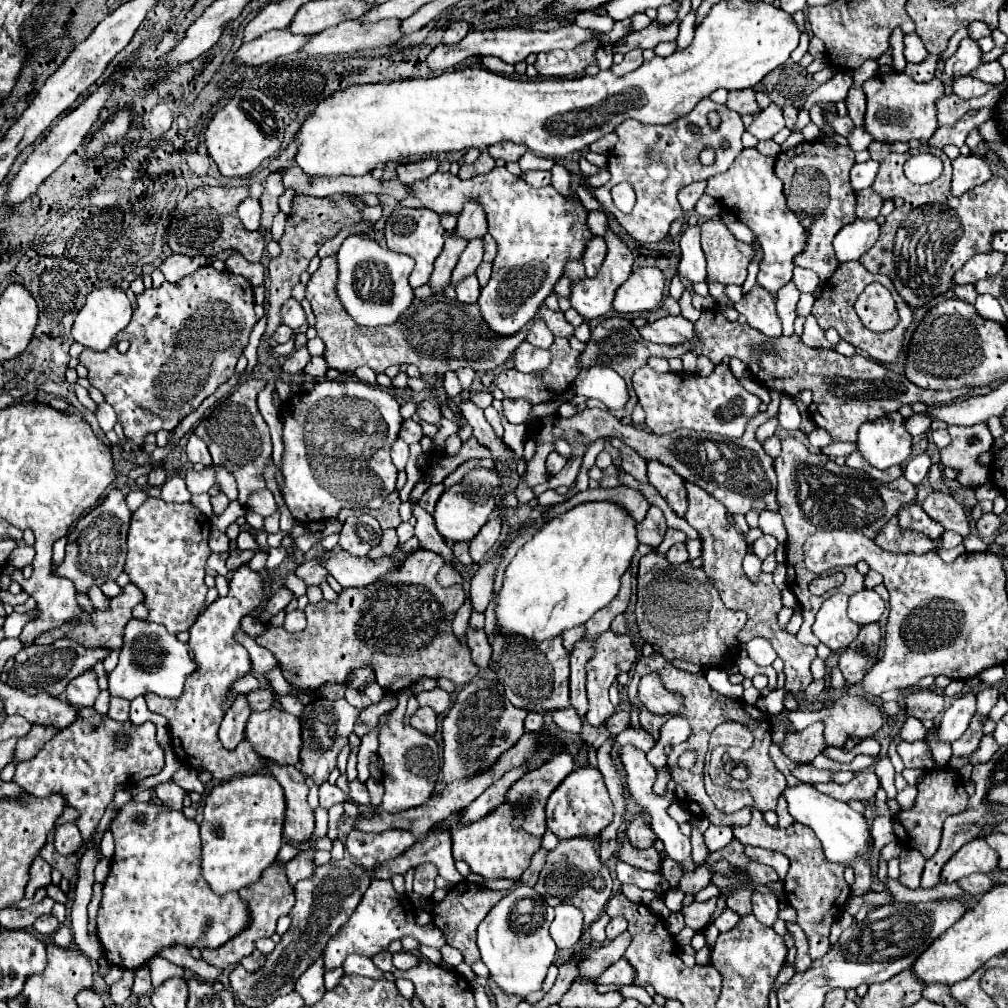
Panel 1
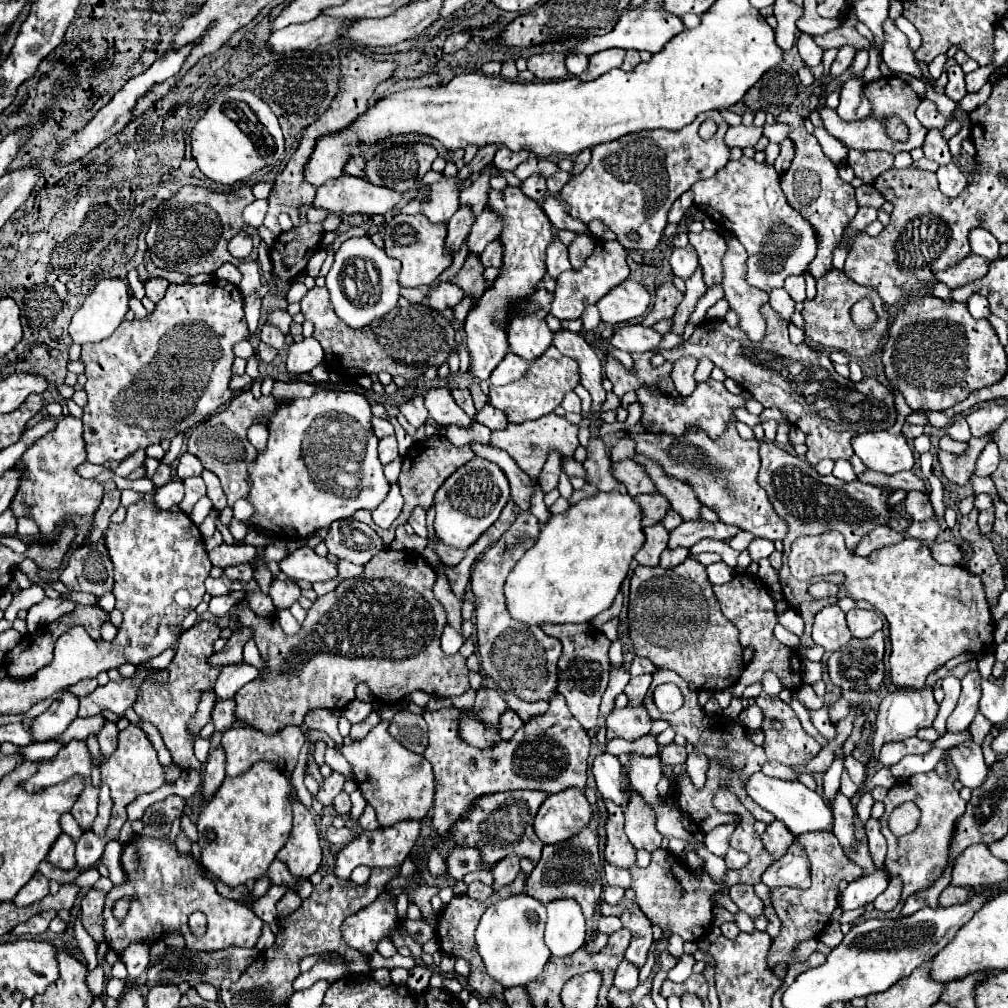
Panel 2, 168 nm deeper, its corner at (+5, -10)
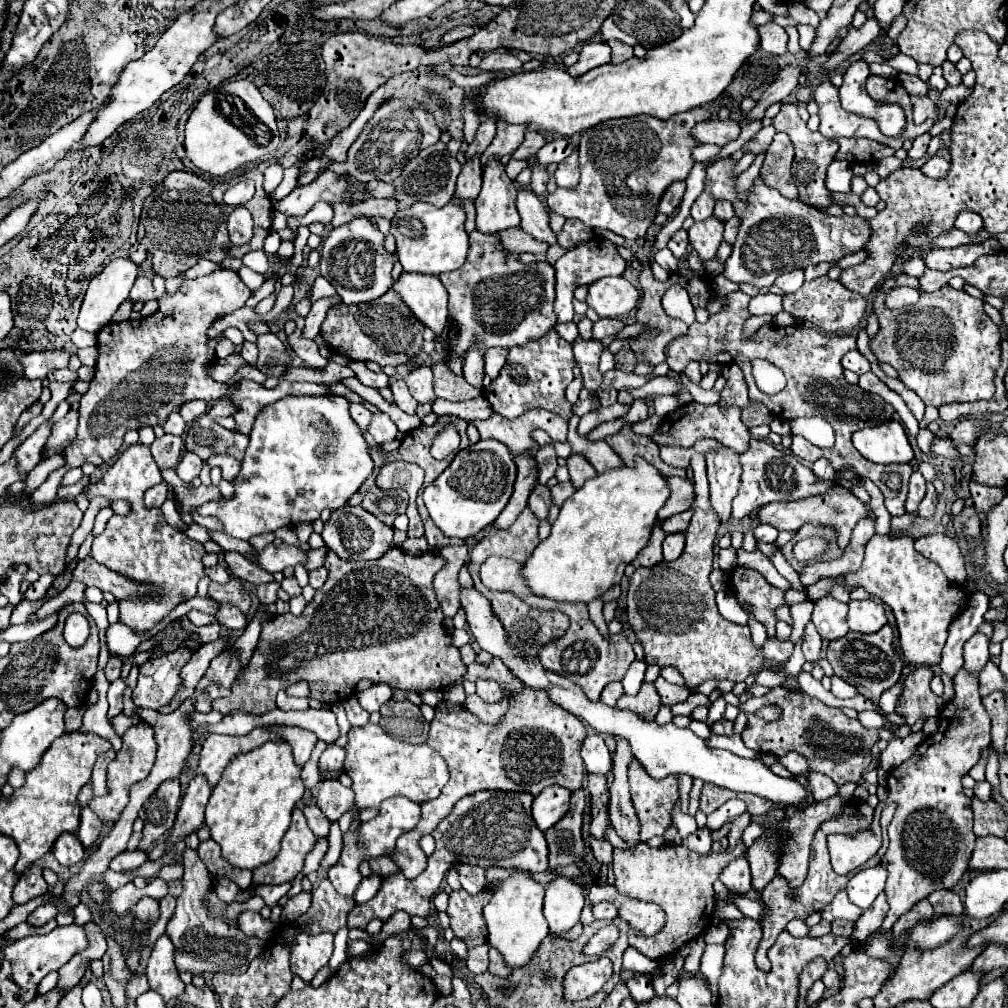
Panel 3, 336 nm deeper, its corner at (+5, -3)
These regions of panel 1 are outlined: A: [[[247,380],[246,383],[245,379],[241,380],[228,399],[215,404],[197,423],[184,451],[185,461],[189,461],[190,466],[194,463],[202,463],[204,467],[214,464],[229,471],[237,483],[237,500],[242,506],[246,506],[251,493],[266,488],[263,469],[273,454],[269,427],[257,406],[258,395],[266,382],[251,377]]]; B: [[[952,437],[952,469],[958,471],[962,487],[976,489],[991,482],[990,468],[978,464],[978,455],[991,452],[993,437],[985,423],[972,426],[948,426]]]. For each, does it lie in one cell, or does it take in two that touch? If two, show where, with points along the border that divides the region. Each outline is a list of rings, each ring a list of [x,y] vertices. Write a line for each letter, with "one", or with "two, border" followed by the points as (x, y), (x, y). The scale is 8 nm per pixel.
A: two, border (193, 433), (207, 446), (213, 463)
B: one

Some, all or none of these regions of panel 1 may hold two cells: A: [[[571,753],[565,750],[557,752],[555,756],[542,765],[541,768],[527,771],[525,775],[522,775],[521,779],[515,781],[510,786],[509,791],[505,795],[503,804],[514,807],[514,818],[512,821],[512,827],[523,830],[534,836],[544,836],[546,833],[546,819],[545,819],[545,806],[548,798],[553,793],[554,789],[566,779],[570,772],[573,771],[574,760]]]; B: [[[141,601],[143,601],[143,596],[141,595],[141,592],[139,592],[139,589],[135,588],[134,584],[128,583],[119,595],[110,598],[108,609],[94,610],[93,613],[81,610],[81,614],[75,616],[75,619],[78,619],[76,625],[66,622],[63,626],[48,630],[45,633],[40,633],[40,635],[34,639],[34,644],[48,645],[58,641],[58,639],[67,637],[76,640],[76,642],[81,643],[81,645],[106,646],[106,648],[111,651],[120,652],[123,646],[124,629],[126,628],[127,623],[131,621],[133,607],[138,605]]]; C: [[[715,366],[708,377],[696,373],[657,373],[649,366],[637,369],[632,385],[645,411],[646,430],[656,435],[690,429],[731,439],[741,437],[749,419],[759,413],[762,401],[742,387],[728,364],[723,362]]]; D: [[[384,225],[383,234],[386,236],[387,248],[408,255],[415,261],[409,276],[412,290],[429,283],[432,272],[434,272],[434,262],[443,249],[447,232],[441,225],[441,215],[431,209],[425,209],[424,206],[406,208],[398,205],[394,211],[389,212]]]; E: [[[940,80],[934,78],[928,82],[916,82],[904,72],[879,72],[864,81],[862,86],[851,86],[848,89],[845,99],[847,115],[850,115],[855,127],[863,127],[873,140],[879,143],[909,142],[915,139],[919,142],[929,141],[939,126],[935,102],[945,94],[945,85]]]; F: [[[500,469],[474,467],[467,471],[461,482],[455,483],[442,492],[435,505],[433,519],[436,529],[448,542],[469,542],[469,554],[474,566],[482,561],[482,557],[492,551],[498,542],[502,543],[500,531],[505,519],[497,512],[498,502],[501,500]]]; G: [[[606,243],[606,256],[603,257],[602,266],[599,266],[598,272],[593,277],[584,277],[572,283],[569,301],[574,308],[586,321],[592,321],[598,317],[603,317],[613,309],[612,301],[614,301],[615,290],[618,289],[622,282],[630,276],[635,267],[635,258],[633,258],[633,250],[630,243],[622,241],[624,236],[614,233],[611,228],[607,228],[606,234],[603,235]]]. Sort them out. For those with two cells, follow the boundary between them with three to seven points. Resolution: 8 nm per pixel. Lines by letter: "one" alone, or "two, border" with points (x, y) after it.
A: one
B: one
C: one
D: one
E: two, border (861, 86), (866, 98), (866, 106), (862, 118), (863, 126)
F: two, border (497, 512), (479, 529), (470, 542)
G: one

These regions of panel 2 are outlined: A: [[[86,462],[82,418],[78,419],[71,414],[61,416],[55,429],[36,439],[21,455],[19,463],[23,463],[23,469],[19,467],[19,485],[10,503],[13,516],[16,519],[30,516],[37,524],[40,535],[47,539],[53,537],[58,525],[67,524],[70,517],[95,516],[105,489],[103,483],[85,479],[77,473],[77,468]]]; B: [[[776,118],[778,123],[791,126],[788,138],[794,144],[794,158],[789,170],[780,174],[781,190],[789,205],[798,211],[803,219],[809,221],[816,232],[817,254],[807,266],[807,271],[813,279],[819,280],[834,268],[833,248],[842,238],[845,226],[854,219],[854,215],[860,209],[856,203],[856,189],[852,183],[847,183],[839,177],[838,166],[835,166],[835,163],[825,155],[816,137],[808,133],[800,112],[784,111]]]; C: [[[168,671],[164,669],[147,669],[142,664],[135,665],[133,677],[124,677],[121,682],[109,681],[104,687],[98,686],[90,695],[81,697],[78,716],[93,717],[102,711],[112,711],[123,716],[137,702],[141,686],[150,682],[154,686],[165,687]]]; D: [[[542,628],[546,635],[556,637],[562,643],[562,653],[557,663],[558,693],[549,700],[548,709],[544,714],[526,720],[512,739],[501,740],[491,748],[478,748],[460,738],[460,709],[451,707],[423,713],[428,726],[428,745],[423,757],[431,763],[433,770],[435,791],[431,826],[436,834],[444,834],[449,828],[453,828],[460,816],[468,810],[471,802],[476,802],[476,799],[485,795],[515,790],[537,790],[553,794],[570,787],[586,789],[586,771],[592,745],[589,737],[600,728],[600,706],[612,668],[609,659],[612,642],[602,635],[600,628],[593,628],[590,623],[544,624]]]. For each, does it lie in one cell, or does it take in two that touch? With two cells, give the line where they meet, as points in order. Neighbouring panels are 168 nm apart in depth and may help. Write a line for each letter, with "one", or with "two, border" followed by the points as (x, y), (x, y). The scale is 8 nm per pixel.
A: one
B: one
C: one
D: two, border (558, 693), (564, 698), (572, 716), (591, 733)

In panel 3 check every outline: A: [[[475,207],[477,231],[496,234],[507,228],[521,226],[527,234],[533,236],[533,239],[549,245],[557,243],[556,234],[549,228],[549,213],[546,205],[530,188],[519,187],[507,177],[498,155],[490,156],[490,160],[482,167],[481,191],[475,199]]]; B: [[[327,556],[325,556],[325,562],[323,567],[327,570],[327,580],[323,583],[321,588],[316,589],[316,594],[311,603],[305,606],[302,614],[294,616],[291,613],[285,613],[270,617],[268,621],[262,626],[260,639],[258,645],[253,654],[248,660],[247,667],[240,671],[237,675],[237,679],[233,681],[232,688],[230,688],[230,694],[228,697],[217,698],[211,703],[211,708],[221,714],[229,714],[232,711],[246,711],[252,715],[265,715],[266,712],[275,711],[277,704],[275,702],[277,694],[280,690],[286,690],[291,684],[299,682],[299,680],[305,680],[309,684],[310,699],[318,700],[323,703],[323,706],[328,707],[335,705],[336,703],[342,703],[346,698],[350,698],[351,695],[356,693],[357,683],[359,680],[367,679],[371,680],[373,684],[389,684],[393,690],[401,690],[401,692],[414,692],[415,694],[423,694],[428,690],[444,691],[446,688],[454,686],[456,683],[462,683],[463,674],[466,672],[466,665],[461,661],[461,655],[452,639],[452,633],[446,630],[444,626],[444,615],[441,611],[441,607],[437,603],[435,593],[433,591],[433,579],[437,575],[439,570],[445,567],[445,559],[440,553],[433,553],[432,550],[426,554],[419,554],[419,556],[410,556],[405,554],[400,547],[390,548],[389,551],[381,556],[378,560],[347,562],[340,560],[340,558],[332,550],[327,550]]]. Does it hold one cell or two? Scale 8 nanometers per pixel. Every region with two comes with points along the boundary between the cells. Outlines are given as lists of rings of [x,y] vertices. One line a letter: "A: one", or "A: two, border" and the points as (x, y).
A: two, border (519, 187), (516, 191), (515, 204), (520, 218), (520, 225)
B: one

